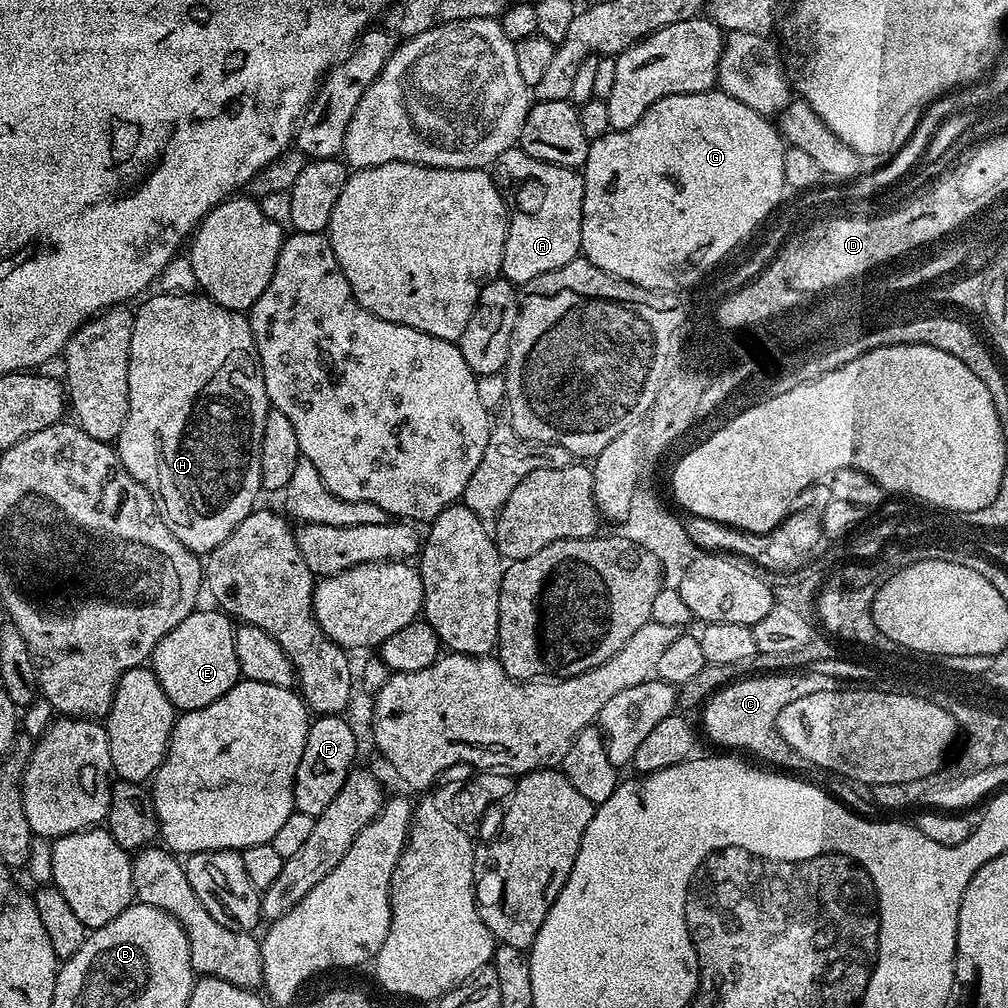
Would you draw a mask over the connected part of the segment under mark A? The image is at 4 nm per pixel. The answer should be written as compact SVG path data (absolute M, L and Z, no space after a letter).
M518 146L508 148L494 161L494 179L510 209L502 258L503 279L523 286L538 274L558 270L581 255L584 177L577 169L559 168L530 158Z

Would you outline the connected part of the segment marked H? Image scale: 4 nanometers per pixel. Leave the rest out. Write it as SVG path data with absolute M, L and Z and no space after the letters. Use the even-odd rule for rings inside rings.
M168 292L165 296L149 295L144 305L134 312L132 333L130 334L130 366L128 381L130 382L130 410L126 414L126 426L122 426L120 439L114 447L120 455L122 466L156 499L156 509L166 522L170 534L182 542L189 550L197 554L213 552L232 531L257 507L256 495L261 495L260 487L260 443L262 430L266 426L266 414L270 410L264 375L260 369L260 359L252 331L248 325L247 315L243 311L232 311L218 305L205 294L198 296L179 296L176 292Z

